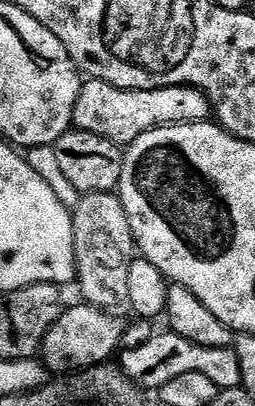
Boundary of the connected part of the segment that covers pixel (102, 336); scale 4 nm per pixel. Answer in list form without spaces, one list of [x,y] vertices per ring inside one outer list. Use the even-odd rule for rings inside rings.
[[[79,304],[80,306],[69,305],[60,314],[60,319],[46,332],[43,344],[40,345],[39,357],[43,365],[47,367],[53,375],[71,376],[82,370],[89,370],[91,366],[103,366],[109,361],[112,353],[115,355],[121,349],[121,342],[125,332],[125,323],[120,323],[107,309],[98,306]]]

